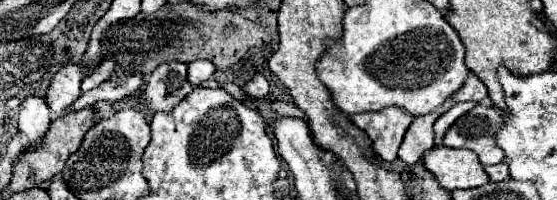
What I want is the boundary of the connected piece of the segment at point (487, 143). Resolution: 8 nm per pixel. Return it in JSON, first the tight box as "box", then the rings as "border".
{"box":[443,104,505,166],"border":[[[479,104],[451,124],[443,138],[443,146],[469,148],[479,156],[483,166],[499,164],[505,158],[503,150],[493,140],[499,122],[501,114],[497,108],[485,108]]]}

